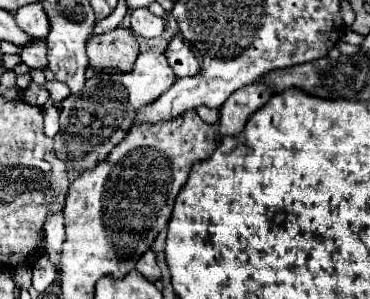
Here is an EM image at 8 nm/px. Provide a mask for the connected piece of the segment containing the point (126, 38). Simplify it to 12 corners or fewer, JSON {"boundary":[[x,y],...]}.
{"boundary":[[132,30],[92,36],[92,68],[132,72],[140,44]]}

